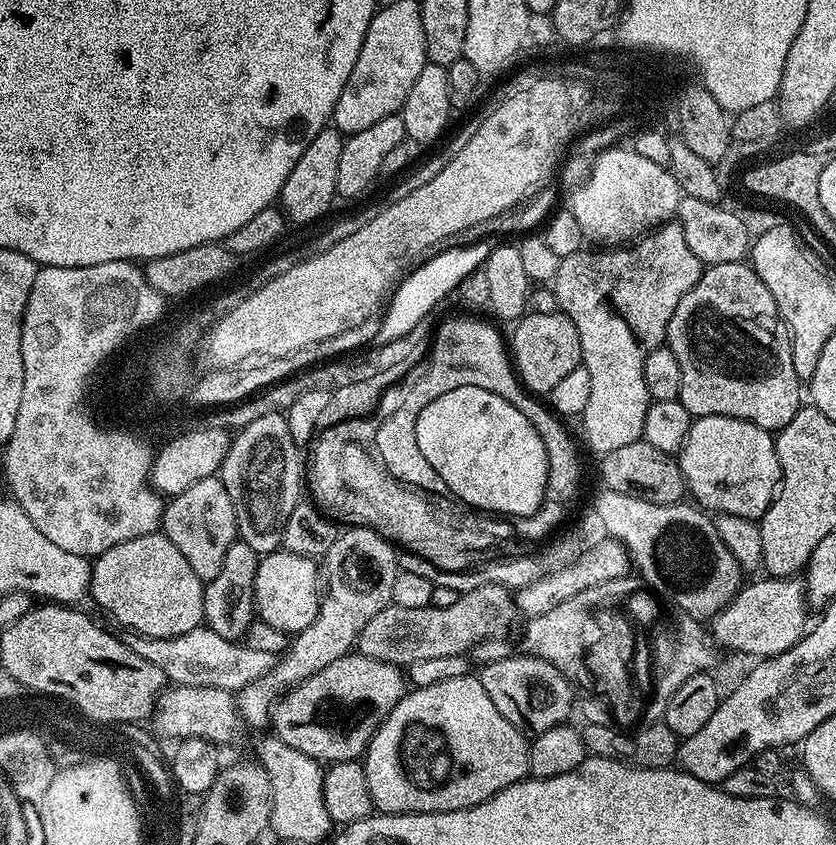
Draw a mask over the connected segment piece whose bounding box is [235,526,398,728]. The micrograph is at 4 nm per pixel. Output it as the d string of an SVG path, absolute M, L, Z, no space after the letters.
M348 526L337 535L334 546L324 557L318 568L320 605L318 614L306 630L295 633L286 651L277 659L269 672L235 693L236 710L241 721L252 728L269 723L273 704L290 688L295 688L310 674L318 674L322 666L338 662L338 658L349 655L356 648L362 626L392 603L394 578L398 571L395 547L372 528Z

